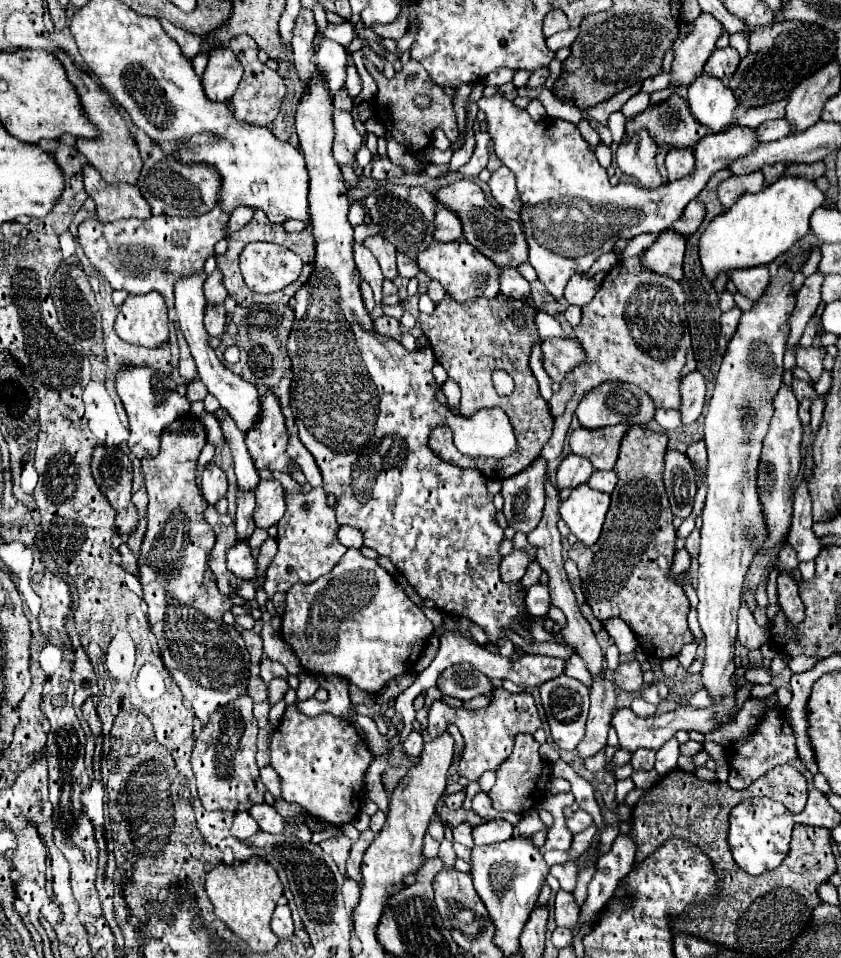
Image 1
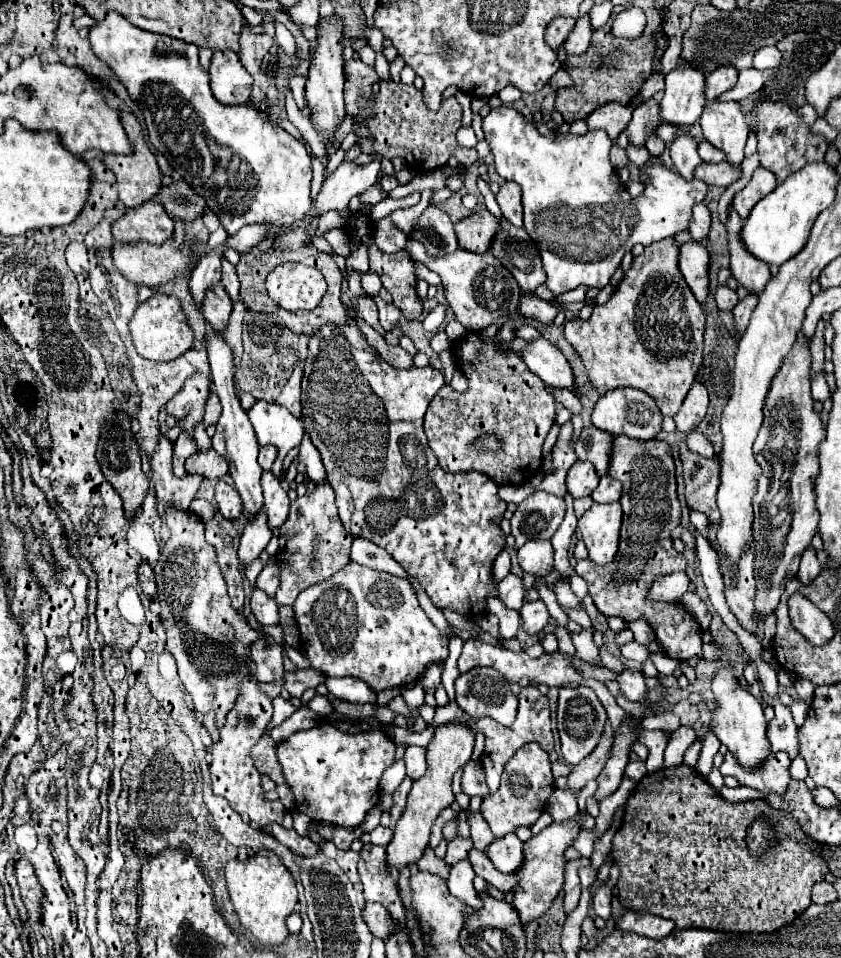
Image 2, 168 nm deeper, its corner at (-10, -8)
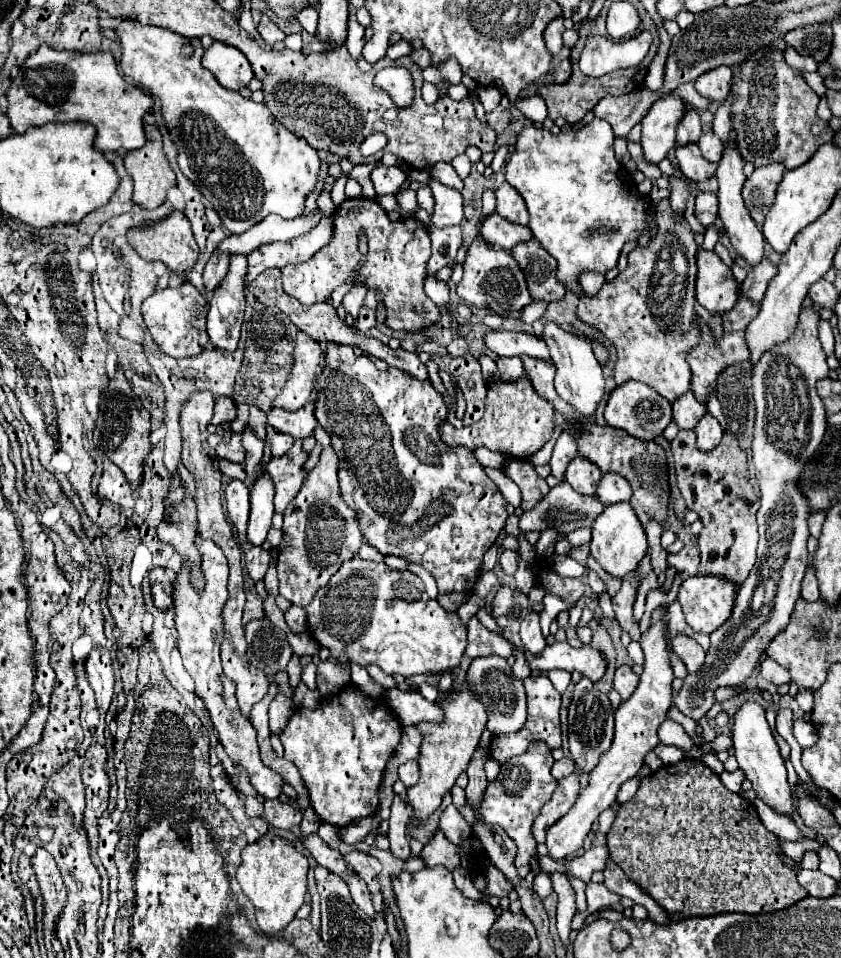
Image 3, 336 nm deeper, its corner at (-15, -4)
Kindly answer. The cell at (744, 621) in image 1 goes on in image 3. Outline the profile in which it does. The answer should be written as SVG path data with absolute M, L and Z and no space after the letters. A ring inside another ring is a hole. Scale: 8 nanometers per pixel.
M679 430L677 438L671 442L671 452L675 458L675 476L681 496L687 500L687 508L695 510L703 522L703 530L697 538L701 548L701 572L723 574L735 584L743 584L755 564L759 540L755 518L759 510L759 496L749 484L747 452L739 446L731 432L723 434L717 448L699 452L691 430Z

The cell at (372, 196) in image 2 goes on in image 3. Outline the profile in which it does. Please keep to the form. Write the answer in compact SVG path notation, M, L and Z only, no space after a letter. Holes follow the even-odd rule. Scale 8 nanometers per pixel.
M405 190L405 192L401 192L401 194L397 194L397 200L399 200L399 204L401 206L409 206L409 212L415 216L415 212L417 212L417 198L415 198L415 190Z

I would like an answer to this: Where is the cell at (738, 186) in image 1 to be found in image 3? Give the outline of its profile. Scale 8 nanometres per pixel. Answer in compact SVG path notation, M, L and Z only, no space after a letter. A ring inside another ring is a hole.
M767 164L767 166L755 168L755 172L745 180L743 200L757 226L765 222L765 214L769 212L775 200L775 192L777 192L779 180L783 178L783 172L785 172L783 164Z

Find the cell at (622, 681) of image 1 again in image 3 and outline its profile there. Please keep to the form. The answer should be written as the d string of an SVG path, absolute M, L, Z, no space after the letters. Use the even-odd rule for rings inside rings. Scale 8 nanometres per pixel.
M622 665L615 670L613 688L620 694L623 701L627 700L637 686L637 676L631 672L628 665Z

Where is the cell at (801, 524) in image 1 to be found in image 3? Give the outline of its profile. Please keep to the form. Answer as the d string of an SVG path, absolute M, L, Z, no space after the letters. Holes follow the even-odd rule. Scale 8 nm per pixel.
M809 568L807 574L805 574L805 578L803 578L803 584L801 584L801 598L807 600L807 602L819 600L819 588L817 588L817 578L815 578L813 568Z

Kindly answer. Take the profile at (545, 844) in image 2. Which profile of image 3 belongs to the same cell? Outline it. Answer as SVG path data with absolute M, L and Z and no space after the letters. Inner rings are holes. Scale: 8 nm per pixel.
M661 608L653 610L649 630L641 634L639 644L641 644L643 656L645 656L643 674L641 674L637 690L631 694L629 700L621 702L621 706L615 712L615 738L613 738L613 744L601 756L595 770L589 774L589 786L579 792L575 806L547 830L547 842L545 844L547 844L549 856L553 860L563 860L563 858L571 856L577 848L583 846L583 840L587 838L587 834L589 834L593 822L597 820L597 816L615 802L619 786L625 780L637 776L639 768L643 766L645 754L651 752L659 742L657 728L661 726L661 722L665 720L667 710L673 704L671 682L675 678L673 668L671 668L671 660L669 660L669 650L667 650L667 646L669 646L667 644L667 624L663 622L663 610Z

